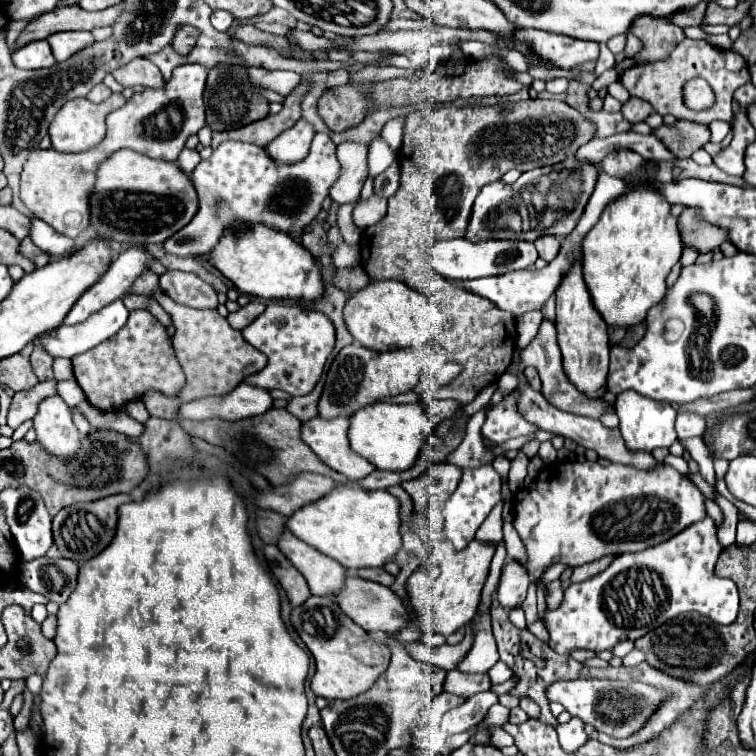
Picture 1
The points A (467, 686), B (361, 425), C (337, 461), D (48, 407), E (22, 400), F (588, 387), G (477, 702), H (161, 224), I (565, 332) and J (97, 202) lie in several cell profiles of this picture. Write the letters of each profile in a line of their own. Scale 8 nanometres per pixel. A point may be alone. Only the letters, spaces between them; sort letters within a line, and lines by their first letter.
A
B
C
D
E
F I
G
H J

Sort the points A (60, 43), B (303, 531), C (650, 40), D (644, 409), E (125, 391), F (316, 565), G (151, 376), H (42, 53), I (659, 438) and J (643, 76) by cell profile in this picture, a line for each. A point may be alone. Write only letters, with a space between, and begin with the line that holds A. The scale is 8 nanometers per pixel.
A
B
C
D I
E G
F
H
J

